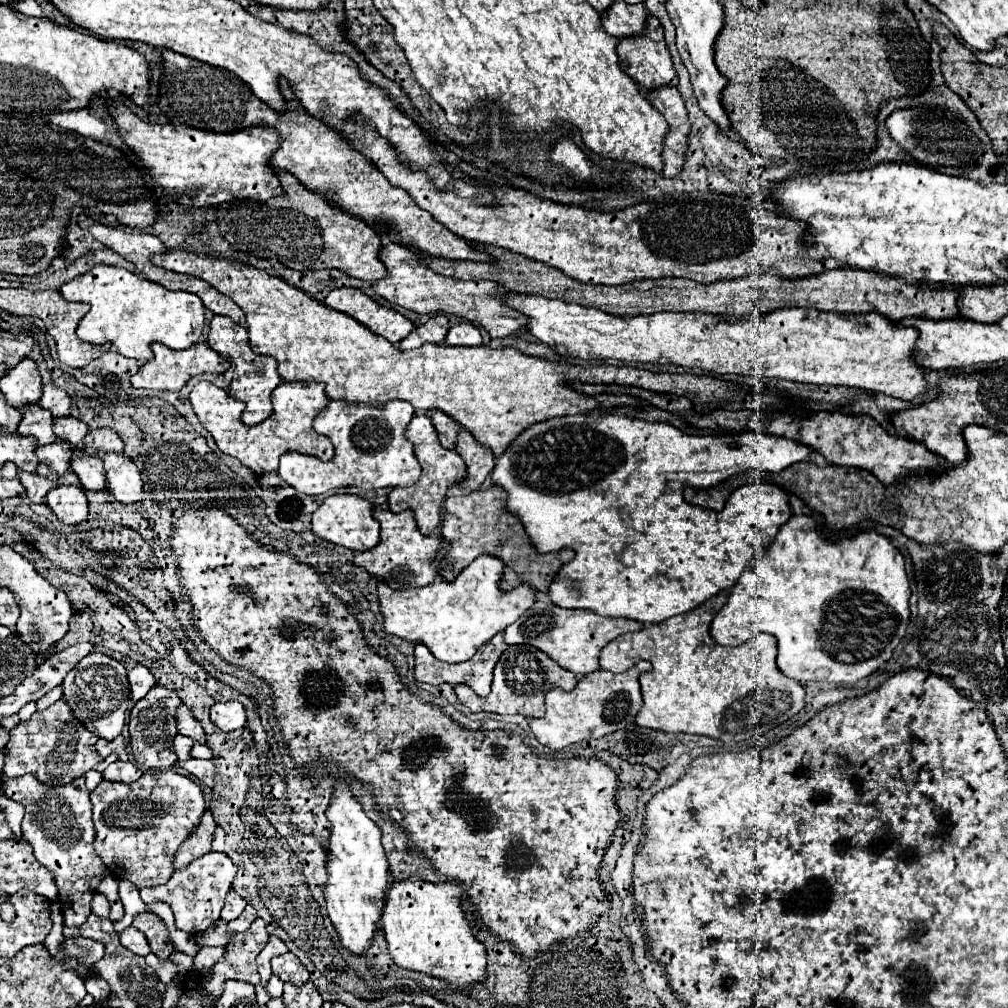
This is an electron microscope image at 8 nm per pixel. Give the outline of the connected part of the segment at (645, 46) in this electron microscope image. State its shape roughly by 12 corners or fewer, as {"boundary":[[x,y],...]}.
{"boundary":[[664,29],[620,39],[622,71],[644,91],[678,85]]}

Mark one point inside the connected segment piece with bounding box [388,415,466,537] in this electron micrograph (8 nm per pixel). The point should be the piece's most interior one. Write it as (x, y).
(441, 469)

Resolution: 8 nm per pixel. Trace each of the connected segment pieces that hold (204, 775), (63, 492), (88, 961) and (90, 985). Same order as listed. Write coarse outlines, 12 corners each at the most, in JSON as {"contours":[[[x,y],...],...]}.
{"contours":[[[212,761],[176,763],[206,787],[214,785]],[[56,487],[46,497],[58,521],[78,525],[88,515],[82,487]],[[66,939],[62,951],[92,967],[104,945],[92,939]],[[100,976],[85,981],[87,993],[94,999],[110,995],[108,983]]]}

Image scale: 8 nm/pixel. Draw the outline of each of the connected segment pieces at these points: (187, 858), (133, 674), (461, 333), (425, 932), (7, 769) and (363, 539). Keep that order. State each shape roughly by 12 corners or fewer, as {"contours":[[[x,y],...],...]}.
{"contours":[[[206,811],[196,831],[178,847],[174,867],[206,855],[216,823]],[[144,665],[128,671],[132,701],[140,701],[154,687]],[[460,323],[448,331],[444,343],[478,347],[482,335],[474,325]],[[394,881],[382,927],[392,961],[468,993],[486,949],[456,883]],[[60,699],[10,731],[4,775],[68,785],[102,761]],[[332,495],[312,515],[322,541],[368,551],[380,541],[372,505]]]}

